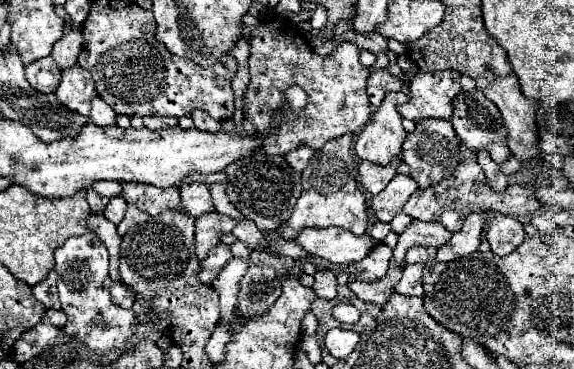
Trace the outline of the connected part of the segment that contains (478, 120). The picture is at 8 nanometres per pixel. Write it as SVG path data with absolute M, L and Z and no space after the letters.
M474 91L474 93L460 93L454 105L454 115L452 115L452 125L454 131L458 133L458 137L462 141L466 141L466 145L470 145L470 151L480 153L480 151L488 151L490 157L496 161L496 165L502 165L510 159L510 149L506 145L508 139L508 131L502 123L502 115L498 111L496 105L492 105L492 101L488 101L484 97L482 91Z

